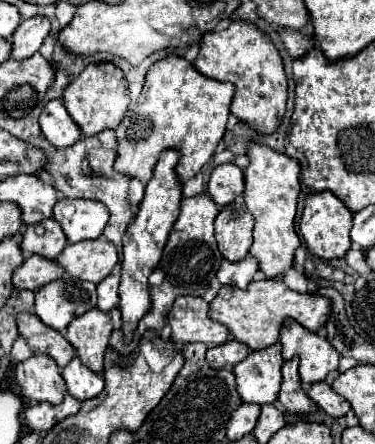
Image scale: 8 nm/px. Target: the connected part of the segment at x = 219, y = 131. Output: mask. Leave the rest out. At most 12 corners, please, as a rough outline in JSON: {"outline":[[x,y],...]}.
{"outline":[[169,55],[115,129],[115,169],[145,185],[159,153],[197,175],[225,135],[231,83]]}

